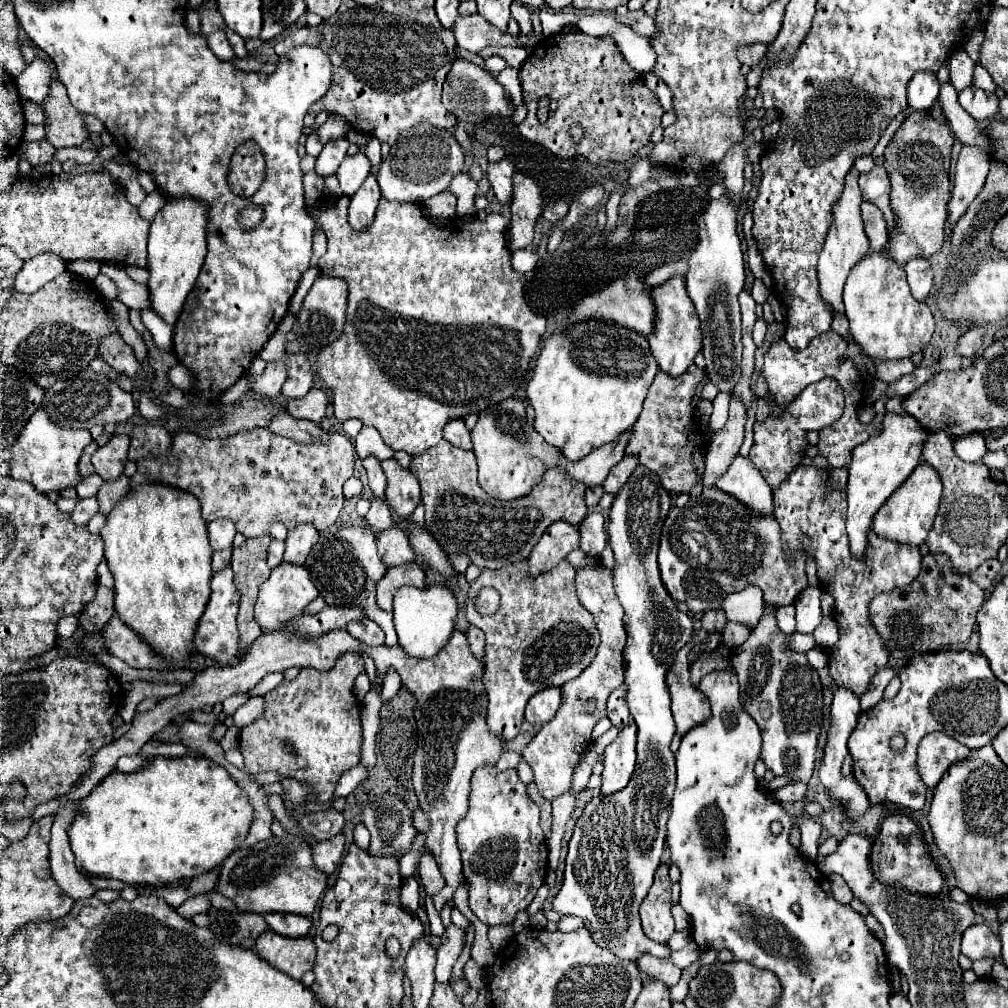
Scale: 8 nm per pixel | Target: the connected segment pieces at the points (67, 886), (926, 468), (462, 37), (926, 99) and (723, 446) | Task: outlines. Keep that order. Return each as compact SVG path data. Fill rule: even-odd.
M66 802L60 806L54 826L52 826L52 840L50 840L50 866L52 876L58 882L58 886L74 900L90 898L94 896L96 888L88 882L88 876L76 870L74 866L74 854L68 850L68 824L72 822L76 814L76 804Z
M920 462L912 472L912 476L896 492L892 492L892 496L884 502L880 512L876 512L872 520L872 530L880 536L886 536L888 540L920 546L932 528L940 496L942 496L942 482L938 472L928 462Z
M480 14L460 16L452 32L456 36L456 44L464 50L470 50L470 52L480 52L486 46L514 44L514 38L510 34L502 34L496 26L492 26Z
M918 72L908 82L908 106L914 110L930 110L940 92L938 80L932 72Z
M732 398L730 402L730 418L722 432L712 434L712 440L706 448L706 470L702 484L712 488L716 480L728 470L732 460L738 456L738 450L744 442L744 424L746 424L746 412L740 400Z

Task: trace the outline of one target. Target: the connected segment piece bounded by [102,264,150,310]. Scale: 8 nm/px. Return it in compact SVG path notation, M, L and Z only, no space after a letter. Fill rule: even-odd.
M102 264L102 272L108 274L108 278L116 284L118 288L118 300L122 304L126 304L128 308L150 308L150 300L148 300L148 290L142 284L136 284L134 280L128 278L128 274L124 272L124 268L120 266L108 266Z

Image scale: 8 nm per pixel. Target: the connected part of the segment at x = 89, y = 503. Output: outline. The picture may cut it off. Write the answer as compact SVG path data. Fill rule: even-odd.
M80 498L74 512L72 512L72 520L80 526L86 526L90 522L90 518L98 512L98 502L96 498Z

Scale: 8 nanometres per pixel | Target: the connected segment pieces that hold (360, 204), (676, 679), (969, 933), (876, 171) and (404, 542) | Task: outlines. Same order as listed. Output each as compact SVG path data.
M368 176L360 190L350 198L348 206L348 222L354 230L366 230L374 222L376 206L380 200L380 188L376 182L376 176Z
M686 644L676 654L666 676L666 686L672 700L672 716L676 720L676 732L680 736L690 728L694 728L696 724L702 724L710 716L708 698L690 682L690 666L688 666L690 648L692 646Z
M974 924L962 934L962 954L970 960L1000 958L1000 940L986 924Z
M876 166L870 172L860 174L860 190L862 190L864 200L876 204L884 212L888 230L892 232L894 218L892 218L892 210L890 210L890 178L888 178L884 166Z
M392 526L378 534L378 552L380 552L386 568L416 560L416 552L410 546L408 534L400 526Z

